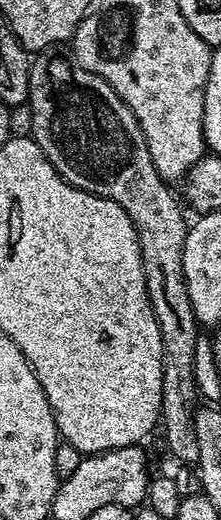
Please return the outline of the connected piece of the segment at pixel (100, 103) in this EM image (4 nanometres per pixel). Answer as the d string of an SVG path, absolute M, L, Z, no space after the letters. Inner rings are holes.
M58 48L43 50L30 63L30 134L64 181L84 192L120 204L136 228L146 291L156 324L160 324L160 431L170 449L167 450L169 457L194 468L200 460L200 443L196 441L194 424L194 411L200 400L198 374L194 371L198 362L200 327L192 312L192 300L188 300L184 280L184 240L188 218L186 222L182 215L183 203L174 199L170 191L173 189L156 172L144 132L124 100L120 100L120 96L116 96L113 88L96 76L96 72L88 72L69 53L61 54L60 51Z

